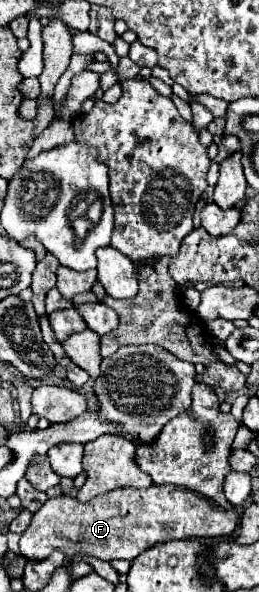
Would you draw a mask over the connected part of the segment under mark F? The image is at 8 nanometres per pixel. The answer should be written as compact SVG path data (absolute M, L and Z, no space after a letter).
M149 486L149 488L123 488L123 490L113 490L107 494L101 494L93 498L87 504L81 504L77 498L71 496L57 496L49 498L31 518L29 528L23 532L19 540L19 554L27 560L43 560L49 558L53 550L63 552L67 558L73 558L77 554L81 556L93 556L97 560L133 560L137 554L145 552L147 548L159 544L159 542L169 542L169 540L181 540L181 538L221 538L229 536L237 528L237 518L239 512L237 508L221 508L209 498L203 498L201 494L195 494L187 488L181 486Z

